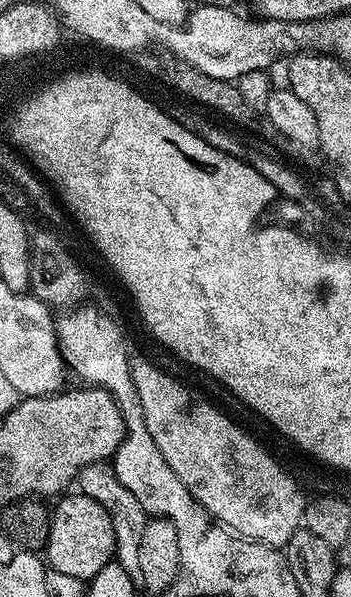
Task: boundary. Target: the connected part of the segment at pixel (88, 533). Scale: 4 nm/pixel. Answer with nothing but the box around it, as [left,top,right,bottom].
[43,492,114,580]

